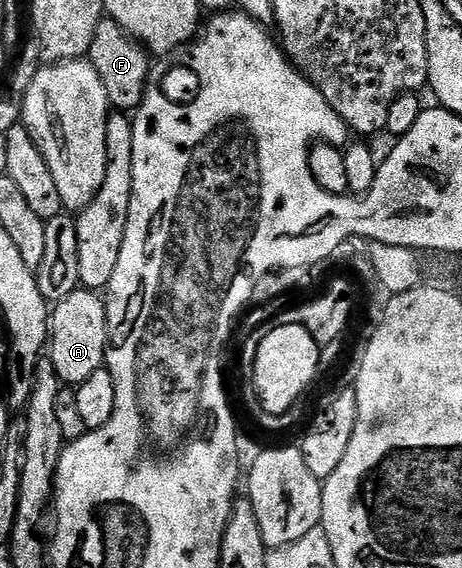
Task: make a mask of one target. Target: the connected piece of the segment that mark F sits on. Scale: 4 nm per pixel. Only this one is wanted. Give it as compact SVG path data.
M104 18L99 22L89 48L87 61L100 77L101 84L105 87L108 105L114 111L129 114L143 105L151 75L149 60L151 58L148 51L128 37L115 21Z

